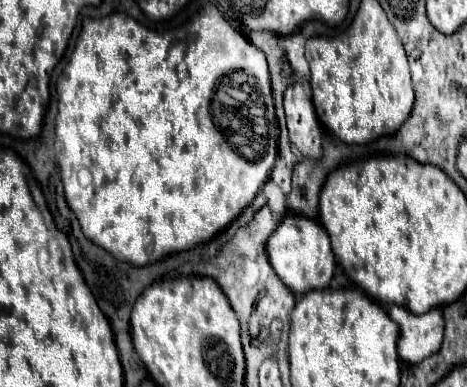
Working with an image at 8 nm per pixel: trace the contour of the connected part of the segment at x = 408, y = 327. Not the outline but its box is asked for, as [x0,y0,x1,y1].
[388,305,444,365]

